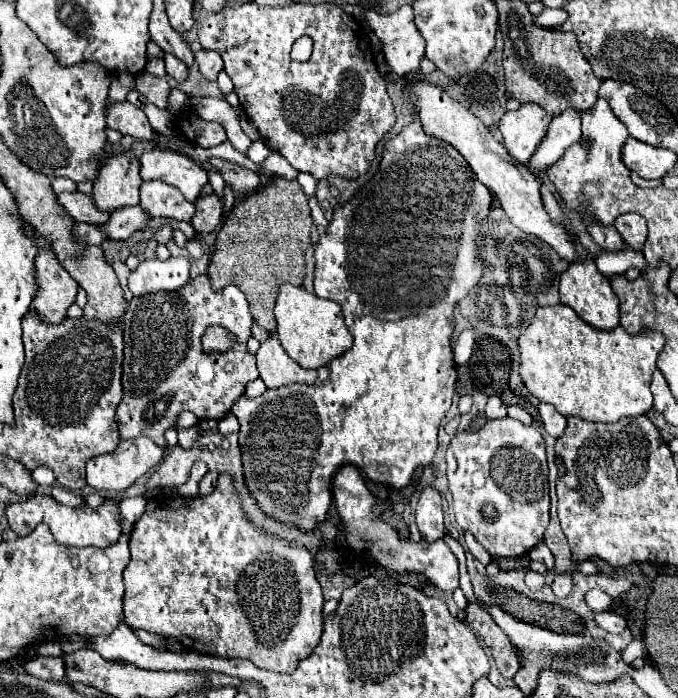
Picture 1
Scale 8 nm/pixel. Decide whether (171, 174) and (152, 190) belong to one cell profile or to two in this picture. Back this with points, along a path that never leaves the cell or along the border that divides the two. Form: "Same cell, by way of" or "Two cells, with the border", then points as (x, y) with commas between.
Two cells, with the border (144, 182), (163, 181), (163, 183), (173, 185), (174, 188), (179, 189), (187, 201), (195, 202)

